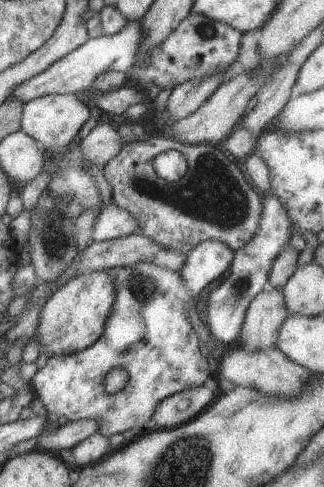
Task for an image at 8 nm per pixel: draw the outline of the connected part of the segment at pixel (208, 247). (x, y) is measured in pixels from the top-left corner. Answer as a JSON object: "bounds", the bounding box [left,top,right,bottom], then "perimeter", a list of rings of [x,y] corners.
{"bounds":[179,240,235,298],"perimeter":[[[217,240],[202,241],[188,254],[179,271],[185,287],[197,298],[198,294],[228,270],[235,250]]]}

